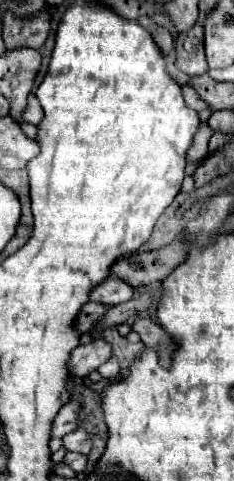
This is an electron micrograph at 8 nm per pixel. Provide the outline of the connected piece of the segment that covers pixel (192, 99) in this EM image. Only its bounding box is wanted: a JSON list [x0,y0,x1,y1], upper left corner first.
[181,85,207,111]

